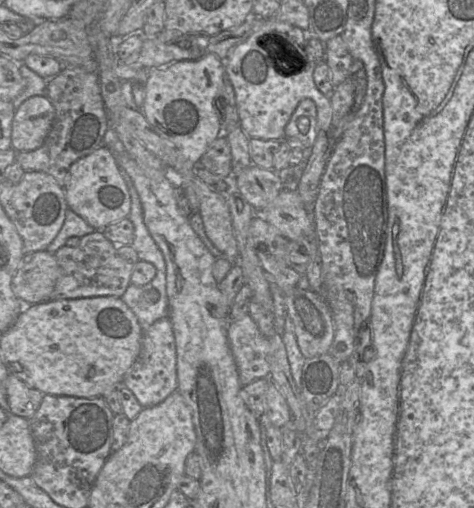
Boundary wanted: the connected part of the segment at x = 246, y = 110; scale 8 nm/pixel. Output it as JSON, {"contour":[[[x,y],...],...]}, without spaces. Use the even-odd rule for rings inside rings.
{"contour":[[[251,34],[234,47],[225,59],[221,59],[226,77],[235,92],[239,126],[249,138],[283,140],[285,127],[297,105],[303,99],[310,99],[317,109],[317,131],[326,132],[332,120],[332,105],[330,99],[314,83],[313,71],[317,63],[314,59],[308,59],[309,64],[305,64],[299,58],[300,67],[303,67],[302,73],[293,71],[293,68],[290,72],[284,71],[288,62],[284,59],[281,48],[287,45],[273,35],[257,38],[257,34]]]}

